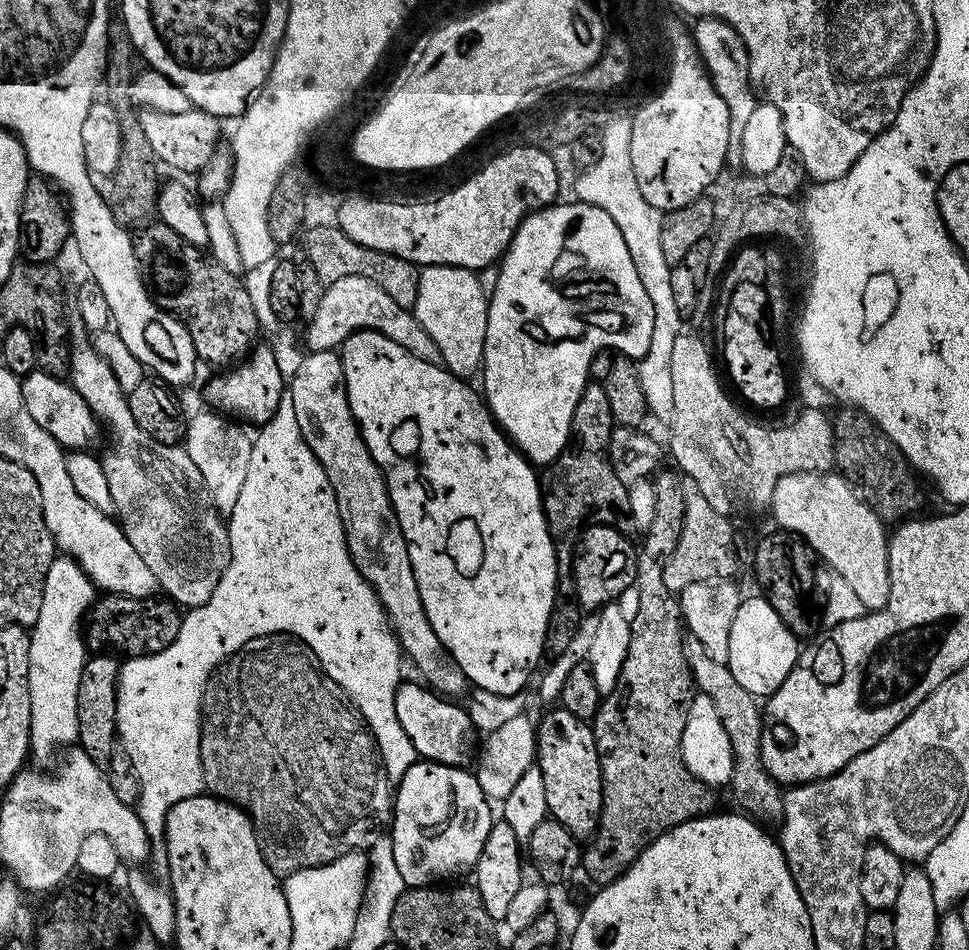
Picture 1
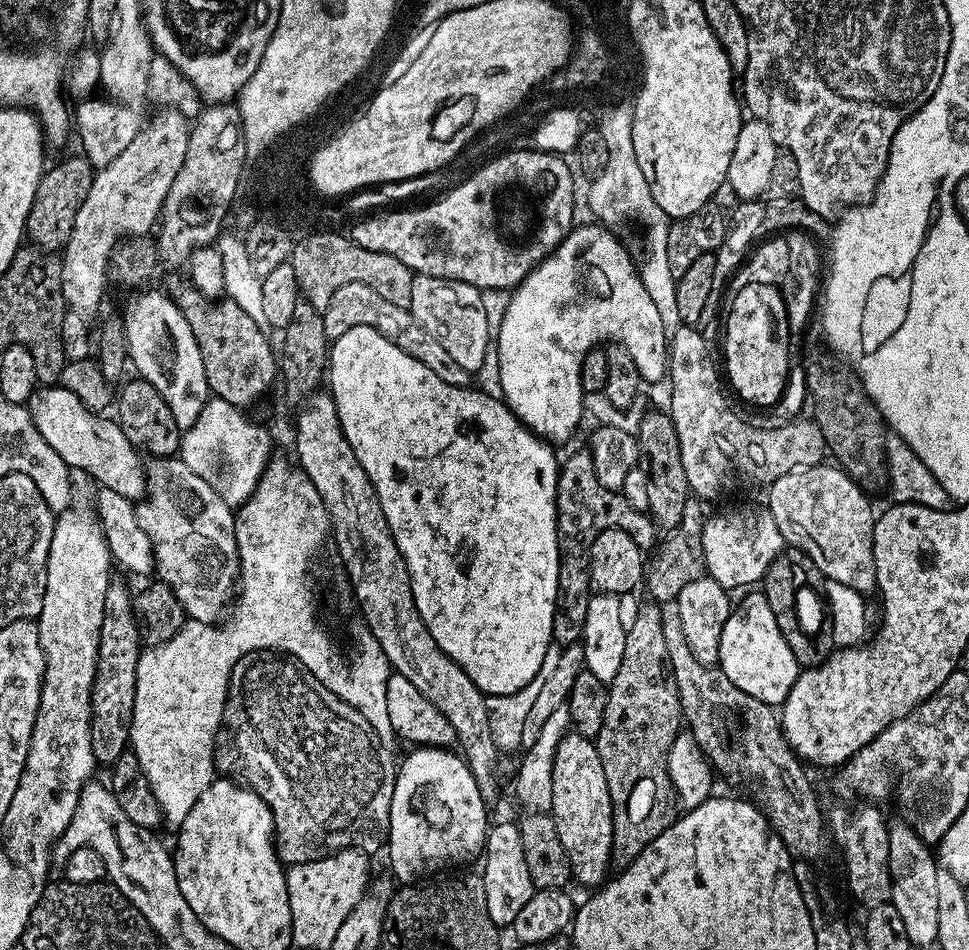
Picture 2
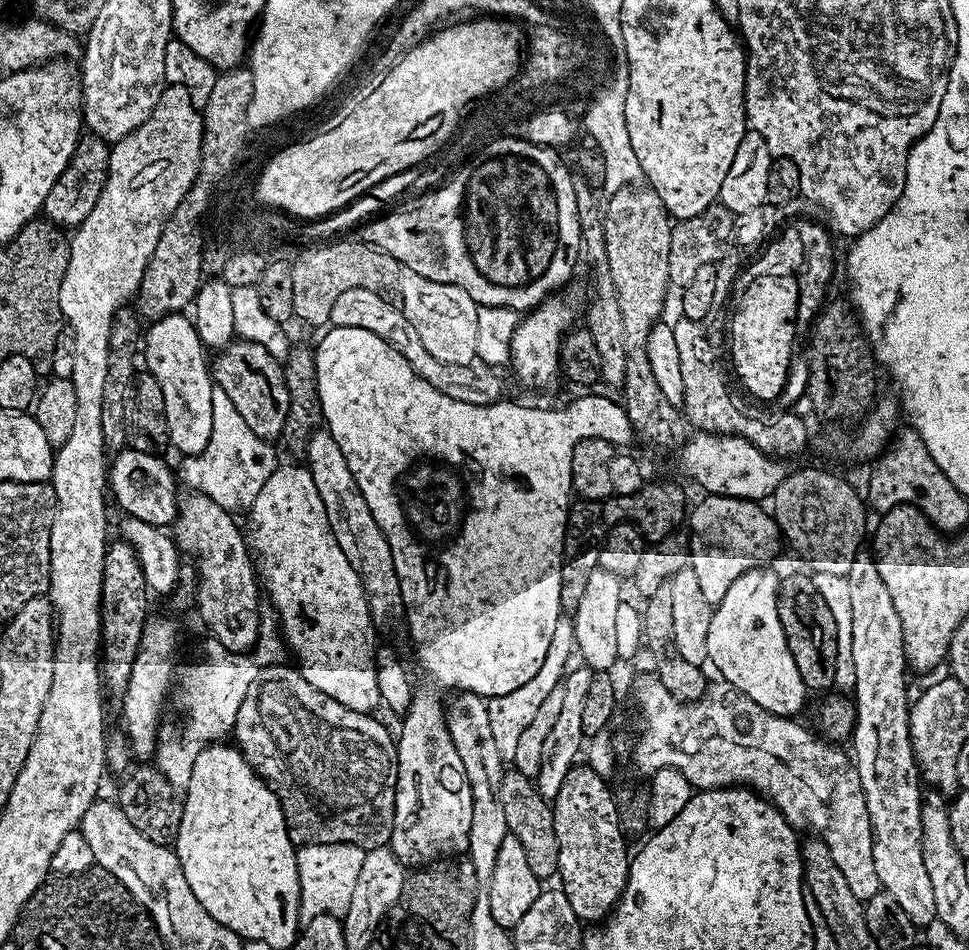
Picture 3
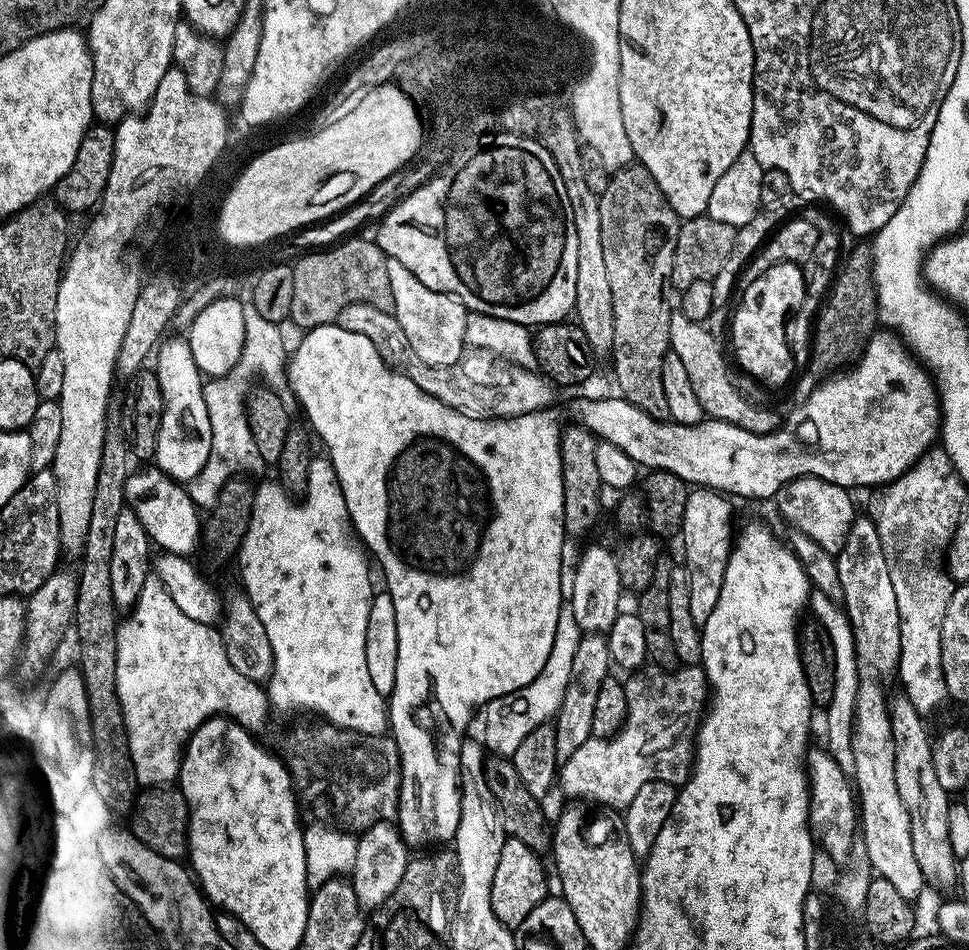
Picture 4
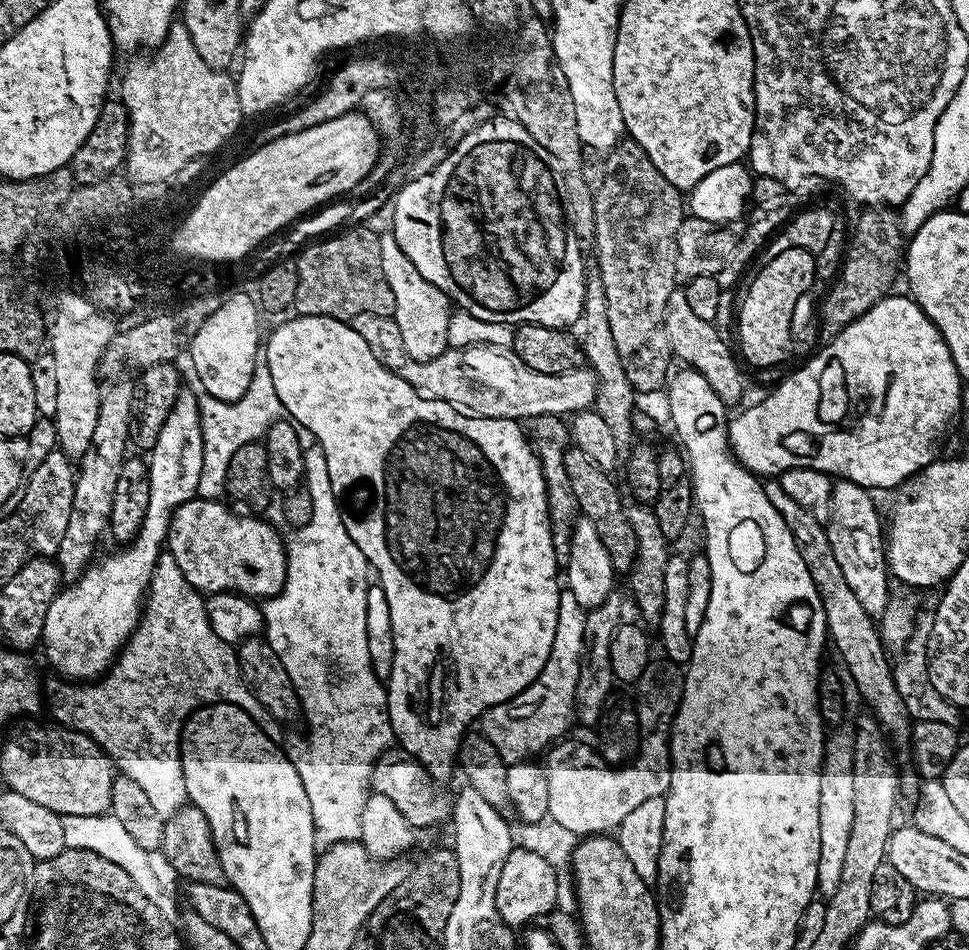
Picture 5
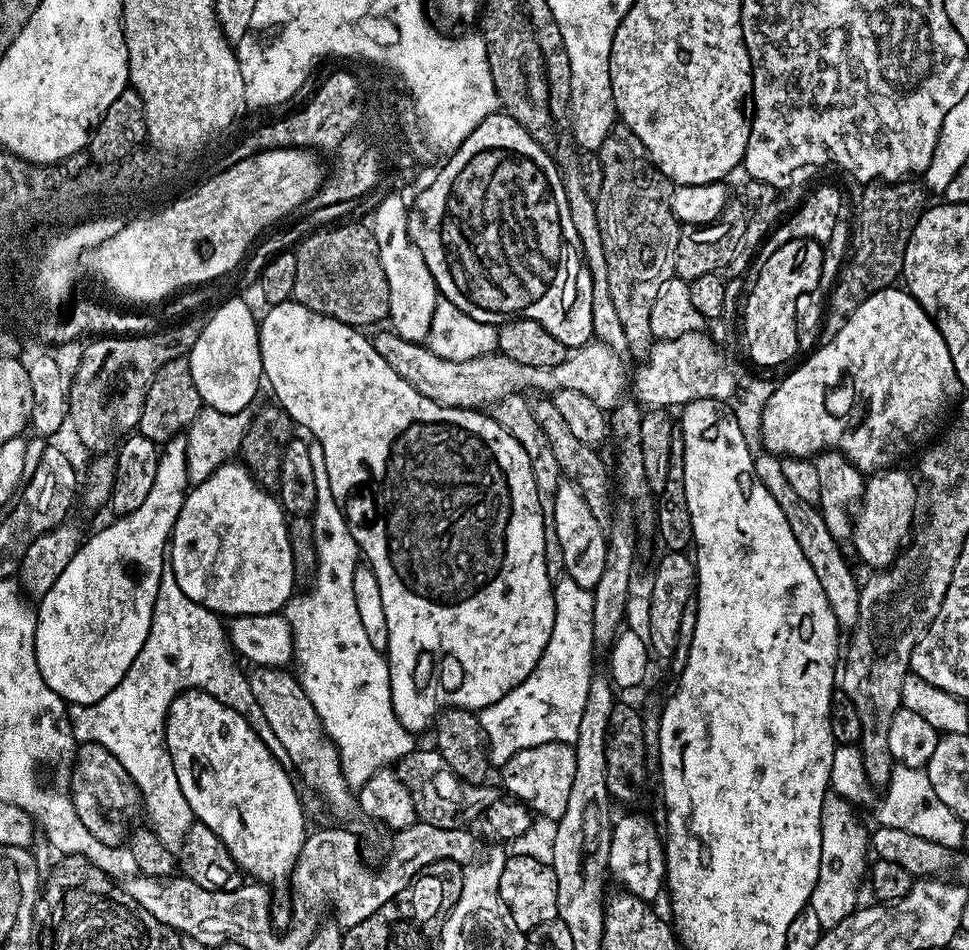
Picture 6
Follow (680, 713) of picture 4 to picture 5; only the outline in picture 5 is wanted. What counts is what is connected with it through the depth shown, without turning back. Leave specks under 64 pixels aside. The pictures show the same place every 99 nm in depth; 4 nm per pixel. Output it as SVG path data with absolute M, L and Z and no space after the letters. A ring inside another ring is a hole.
M651 661L646 670L636 679L634 685L634 703L639 720L639 746L631 762L623 766L609 766L603 762L592 764L592 752L584 744L575 744L569 738L553 743L547 749L548 764L543 765L546 778L546 798L548 799L548 815L567 830L579 833L580 828L588 834L608 834L620 827L622 818L631 814L637 806L642 806L646 798L664 796L670 786L672 763L670 762L669 734L673 718L676 716L683 692L683 677L681 671L669 661Z

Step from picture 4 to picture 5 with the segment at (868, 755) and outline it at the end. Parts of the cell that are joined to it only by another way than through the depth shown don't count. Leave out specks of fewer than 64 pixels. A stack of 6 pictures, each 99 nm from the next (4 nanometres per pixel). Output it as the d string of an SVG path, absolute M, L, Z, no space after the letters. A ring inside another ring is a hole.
M837 479L833 483L832 493L828 499L826 531L830 546L834 550L834 558L838 561L838 566L842 570L842 575L846 578L850 590L854 590L858 602L862 602L862 610L866 610L866 614L870 614L873 618L879 618L886 610L890 599L890 593L888 593L890 573L885 561L886 534L882 529L882 524L880 528L880 516L876 513L876 504L872 501L872 496L873 493L867 488L858 486L849 480Z

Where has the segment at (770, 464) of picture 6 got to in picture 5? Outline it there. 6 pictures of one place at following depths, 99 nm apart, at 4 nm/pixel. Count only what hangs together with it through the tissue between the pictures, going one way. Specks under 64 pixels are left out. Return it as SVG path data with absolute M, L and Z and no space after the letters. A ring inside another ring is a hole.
M765 479L763 485L770 506L774 506L778 514L782 514L786 526L794 534L798 554L802 554L802 562L806 562L806 570L810 570L810 578L814 578L814 586L820 595L822 610L826 614L831 647L833 644L837 654L844 659L844 664L852 675L849 676L851 683L856 685L859 699L861 701L864 699L868 703L867 709L876 717L876 721L890 737L893 745L907 745L910 740L910 713L896 689L896 683L892 677L893 667L890 665L890 660L888 664L890 658L884 644L880 641L877 621L870 614L866 614L866 610L862 610L862 602L858 602L854 590L850 590L850 586L846 583L838 561L834 558L834 550L828 541L825 525L821 521L820 524L816 521L819 519L814 512L794 502L794 498L790 498L790 494L782 490L779 479Z

